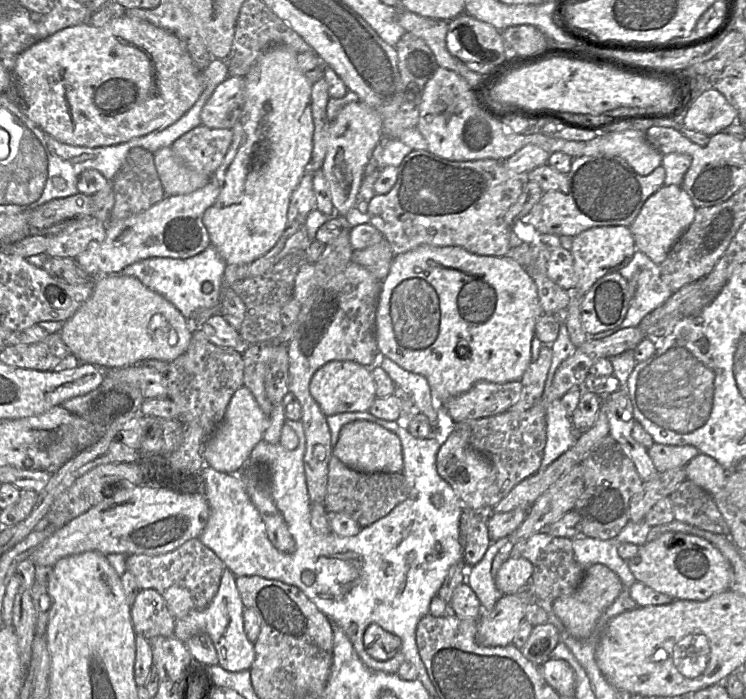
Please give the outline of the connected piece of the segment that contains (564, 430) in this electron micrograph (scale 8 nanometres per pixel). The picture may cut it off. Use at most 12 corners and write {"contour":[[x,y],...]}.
{"contour":[[560,399],[546,412],[546,445],[538,471],[576,442],[579,433]]}

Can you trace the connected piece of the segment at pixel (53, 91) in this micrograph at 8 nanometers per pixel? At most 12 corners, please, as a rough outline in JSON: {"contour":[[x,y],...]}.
{"contour":[[116,15],[18,56],[10,99],[59,142],[164,129],[203,91],[177,35]]}

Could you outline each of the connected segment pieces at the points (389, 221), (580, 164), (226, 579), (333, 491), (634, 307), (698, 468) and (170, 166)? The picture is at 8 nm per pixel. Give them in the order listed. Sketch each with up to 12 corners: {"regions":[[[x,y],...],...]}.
{"regions":[[[413,150],[367,216],[396,255],[511,249],[525,174]],[[574,158],[566,192],[550,191],[521,221],[571,239],[629,227],[664,185],[662,165]],[[225,568],[210,604],[175,619],[183,643],[208,634],[218,665],[250,670],[254,644],[244,631],[235,574]],[[337,457],[323,502],[361,528],[410,495],[401,472],[363,473]],[[653,264],[639,273],[635,296],[622,323],[591,335],[602,339],[638,327],[674,292]],[[698,454],[686,466],[686,479],[711,496],[728,472],[711,456]],[[171,146],[153,153],[166,196],[189,194],[212,177]]]}

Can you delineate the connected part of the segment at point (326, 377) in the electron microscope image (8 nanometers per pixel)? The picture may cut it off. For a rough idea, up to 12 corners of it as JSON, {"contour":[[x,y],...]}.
{"contour":[[332,360],[309,390],[325,416],[368,411],[369,367]]}

